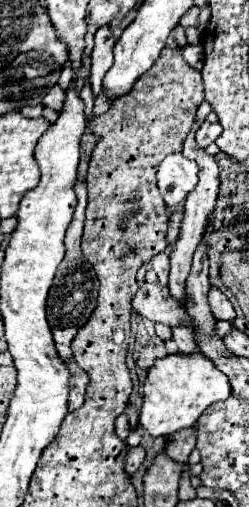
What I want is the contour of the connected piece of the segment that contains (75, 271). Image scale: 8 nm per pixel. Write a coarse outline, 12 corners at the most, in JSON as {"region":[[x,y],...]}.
{"region":[[86,182],[48,294],[48,322],[64,362],[94,312],[96,272],[82,256]]}

